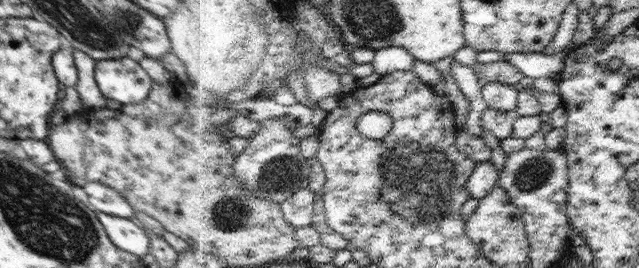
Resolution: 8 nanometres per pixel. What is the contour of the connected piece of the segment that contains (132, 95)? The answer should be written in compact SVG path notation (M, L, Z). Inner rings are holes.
M129 57L97 61L94 79L103 96L122 105L141 103L153 84L147 71Z

